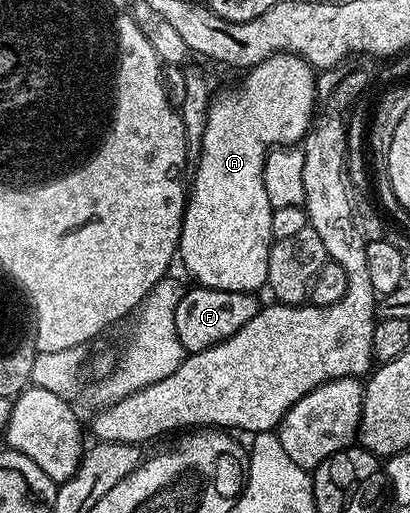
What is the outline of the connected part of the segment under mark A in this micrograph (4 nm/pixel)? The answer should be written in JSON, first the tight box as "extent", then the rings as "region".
{"extent":[179,54,317,294],"region":[[[273,54],[267,60],[263,60],[252,70],[244,75],[241,82],[241,90],[233,94],[221,94],[209,103],[209,115],[207,116],[207,128],[203,128],[203,144],[201,145],[201,157],[196,159],[197,171],[191,174],[191,189],[187,194],[185,203],[185,219],[181,222],[181,245],[179,247],[179,262],[185,265],[185,270],[194,279],[198,286],[215,288],[216,290],[230,290],[231,292],[243,292],[251,294],[261,292],[267,286],[267,256],[269,249],[275,241],[271,232],[271,216],[274,208],[267,196],[267,188],[264,187],[264,164],[267,148],[292,147],[304,139],[305,133],[309,131],[310,125],[315,117],[313,104],[317,98],[317,84],[315,81],[314,67],[298,58],[295,54]]]}

